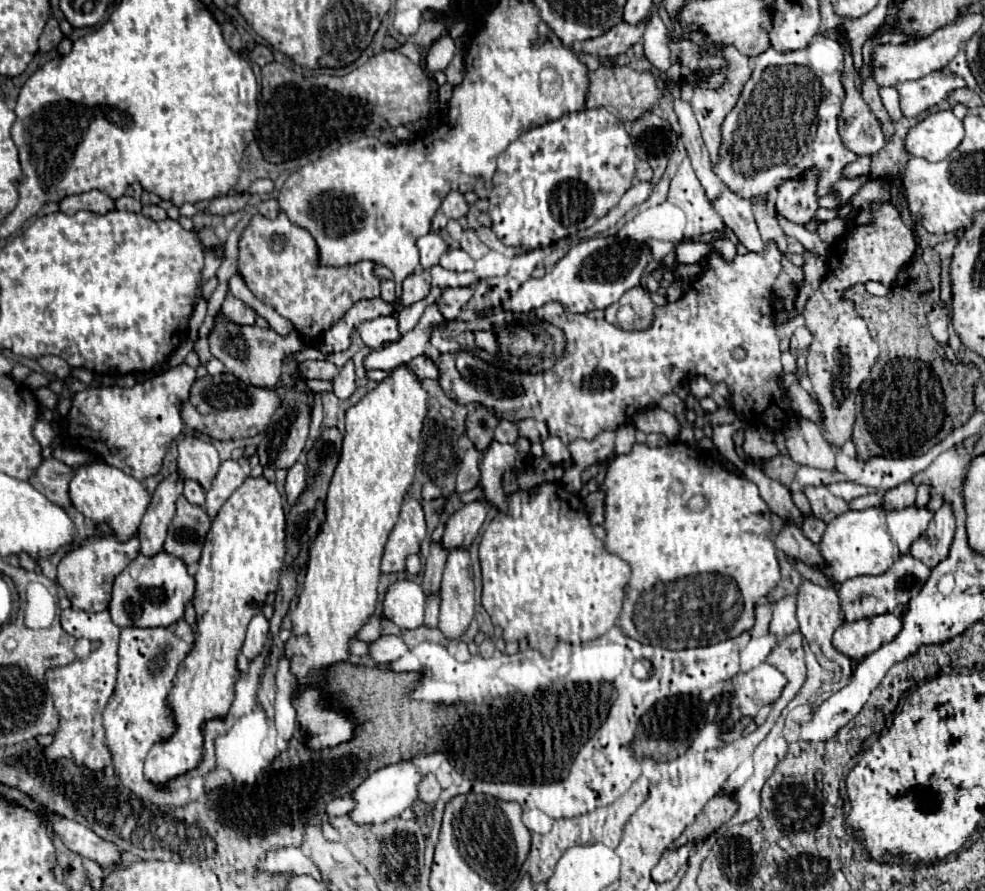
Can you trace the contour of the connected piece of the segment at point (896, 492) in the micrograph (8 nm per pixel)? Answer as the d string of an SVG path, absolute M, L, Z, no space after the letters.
M905 481L905 483L901 483L901 485L883 493L881 507L885 511L895 511L895 509L901 509L901 507L909 507L909 505L913 505L915 495L917 495L917 487L909 481Z

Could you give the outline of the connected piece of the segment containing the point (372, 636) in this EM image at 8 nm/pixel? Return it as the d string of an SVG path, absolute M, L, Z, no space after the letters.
M371 617L367 623L361 625L361 631L355 635L355 639L367 641L367 643L377 641L381 637L381 633L379 633L379 621L381 621L381 617Z

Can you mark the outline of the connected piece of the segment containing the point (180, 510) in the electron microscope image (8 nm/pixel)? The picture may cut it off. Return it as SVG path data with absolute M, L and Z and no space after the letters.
M183 495L177 499L177 513L169 523L167 539L163 549L179 559L183 559L189 567L195 567L201 557L201 547L205 543L205 535L211 527L209 515L191 505Z

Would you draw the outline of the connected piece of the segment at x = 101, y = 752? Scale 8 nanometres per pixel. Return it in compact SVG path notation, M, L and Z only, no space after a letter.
M65 609L61 613L61 627L65 631L75 631L75 621L81 621L79 631L83 631L83 623L85 623L87 637L99 637L101 649L93 651L89 657L75 661L67 667L45 671L47 689L55 701L55 709L61 715L61 725L55 733L55 741L45 749L45 757L49 759L67 757L67 759L73 759L77 765L83 765L93 771L101 771L103 767L113 763L111 751L105 745L105 729L103 729L101 711L105 709L105 703L109 701L109 695L113 693L113 687L117 681L119 627L111 623L109 611L89 613L89 611Z

